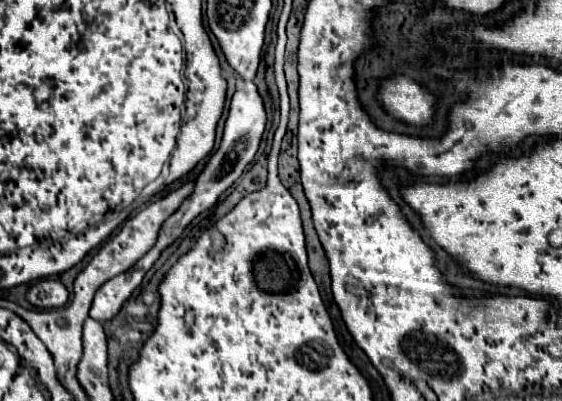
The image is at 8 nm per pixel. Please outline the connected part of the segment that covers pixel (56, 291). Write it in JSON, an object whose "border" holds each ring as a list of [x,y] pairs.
{"border":[[[39,280],[37,284],[29,286],[25,294],[27,302],[31,302],[37,308],[59,308],[67,302],[69,292],[59,280]]]}

